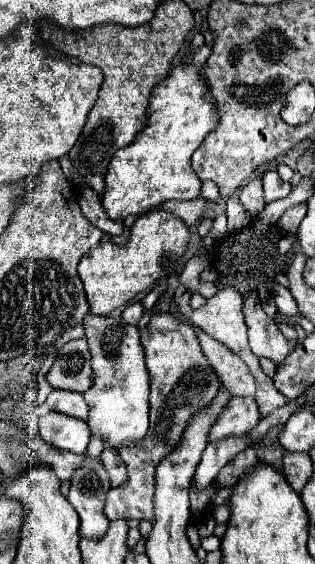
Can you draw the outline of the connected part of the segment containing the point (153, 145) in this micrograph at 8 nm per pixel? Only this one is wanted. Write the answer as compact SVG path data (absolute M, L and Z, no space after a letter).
M204 44L194 52L188 64L180 64L156 86L148 104L148 122L138 138L118 150L104 176L106 190L102 206L110 220L122 222L126 216L144 214L166 200L192 200L200 194L200 180L196 178L190 156L202 144L202 140L218 124L218 110L214 98L210 98L206 82L198 76L198 68L206 64L210 48Z

